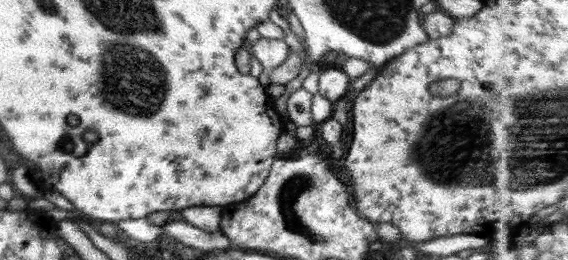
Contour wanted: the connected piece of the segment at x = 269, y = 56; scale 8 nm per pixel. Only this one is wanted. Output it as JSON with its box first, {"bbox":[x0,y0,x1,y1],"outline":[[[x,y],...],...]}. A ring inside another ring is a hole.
{"bbox":[252,37,290,87],"outline":[[[261,37],[257,41],[252,42],[252,48],[255,58],[263,65],[263,72],[259,76],[259,83],[263,87],[267,87],[270,84],[269,73],[282,62],[285,62],[290,47],[284,40]]]}

